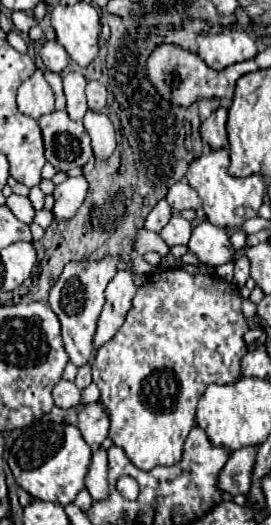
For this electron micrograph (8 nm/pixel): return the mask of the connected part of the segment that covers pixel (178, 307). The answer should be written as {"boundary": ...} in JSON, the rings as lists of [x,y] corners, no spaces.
{"boundary":[[[176,268],[176,270],[160,270],[156,274],[150,274],[148,280],[138,288],[134,300],[132,300],[132,308],[126,316],[126,322],[122,324],[122,328],[118,330],[118,334],[112,338],[112,342],[104,344],[98,352],[96,358],[92,362],[92,378],[94,384],[100,388],[102,394],[102,404],[104,404],[104,412],[110,418],[110,438],[116,446],[120,446],[128,458],[140,468],[140,470],[152,470],[154,466],[172,466],[182,458],[182,446],[184,440],[188,436],[188,432],[196,426],[196,404],[200,400],[200,394],[204,394],[206,386],[212,382],[220,382],[220,384],[228,384],[228,382],[236,382],[236,378],[240,378],[240,362],[246,354],[246,342],[244,342],[244,334],[248,332],[250,322],[242,312],[242,296],[238,290],[232,288],[230,282],[226,282],[224,278],[216,276],[216,274],[190,274],[184,268]]]}

